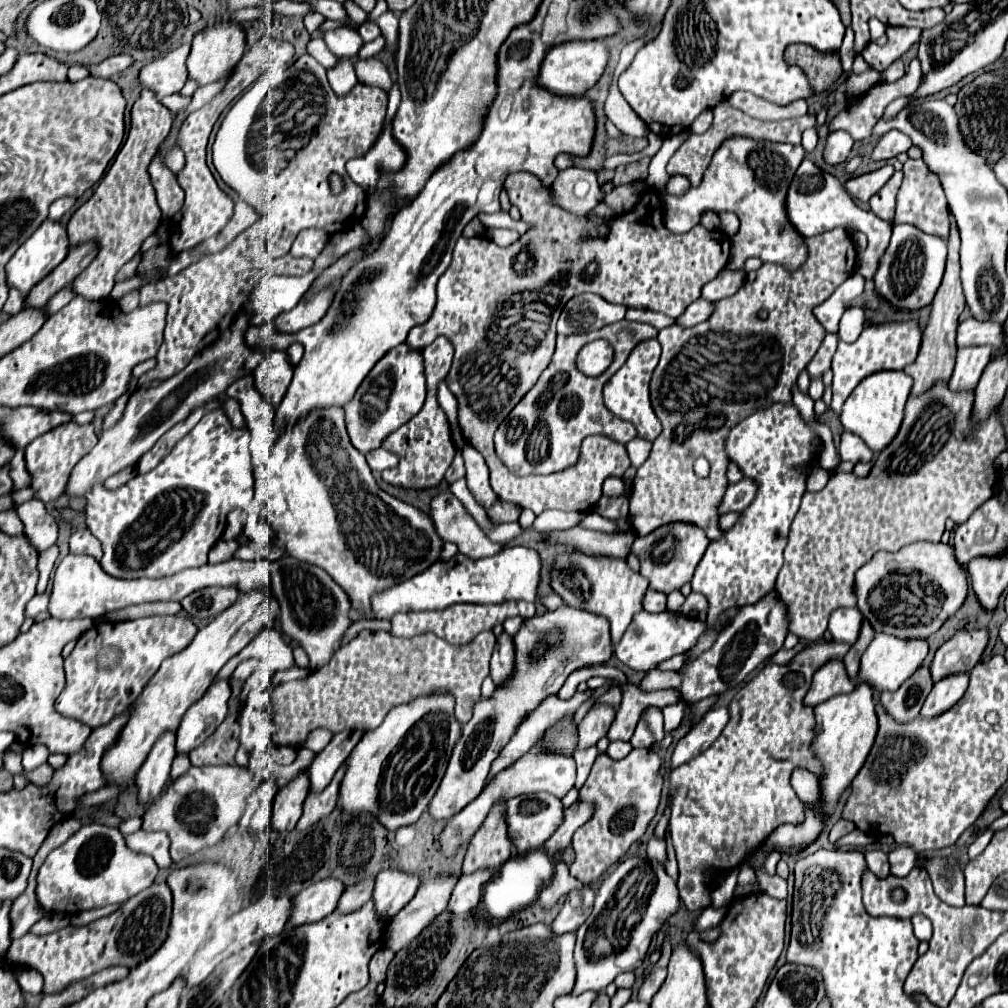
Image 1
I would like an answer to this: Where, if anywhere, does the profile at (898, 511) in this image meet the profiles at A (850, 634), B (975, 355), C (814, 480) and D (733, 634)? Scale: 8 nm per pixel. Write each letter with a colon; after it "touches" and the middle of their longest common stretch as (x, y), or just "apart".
A: touches (835, 609)
B: touches (959, 390)
C: touches (823, 487)
D: touches (786, 608)

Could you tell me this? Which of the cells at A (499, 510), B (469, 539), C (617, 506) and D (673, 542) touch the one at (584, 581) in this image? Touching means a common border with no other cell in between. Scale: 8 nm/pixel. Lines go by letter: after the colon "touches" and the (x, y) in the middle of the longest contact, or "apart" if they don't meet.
A: apart
B: apart
C: apart
D: touches (645, 578)

